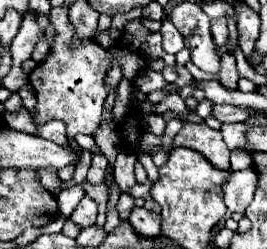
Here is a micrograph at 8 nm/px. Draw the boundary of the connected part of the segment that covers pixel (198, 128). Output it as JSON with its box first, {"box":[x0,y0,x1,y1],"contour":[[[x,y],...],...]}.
{"box":[175,124,229,170],"contour":[[[185,124],[183,130],[175,136],[175,146],[187,146],[201,152],[215,168],[229,170],[229,150],[223,142],[219,130],[211,130],[207,124]]]}

